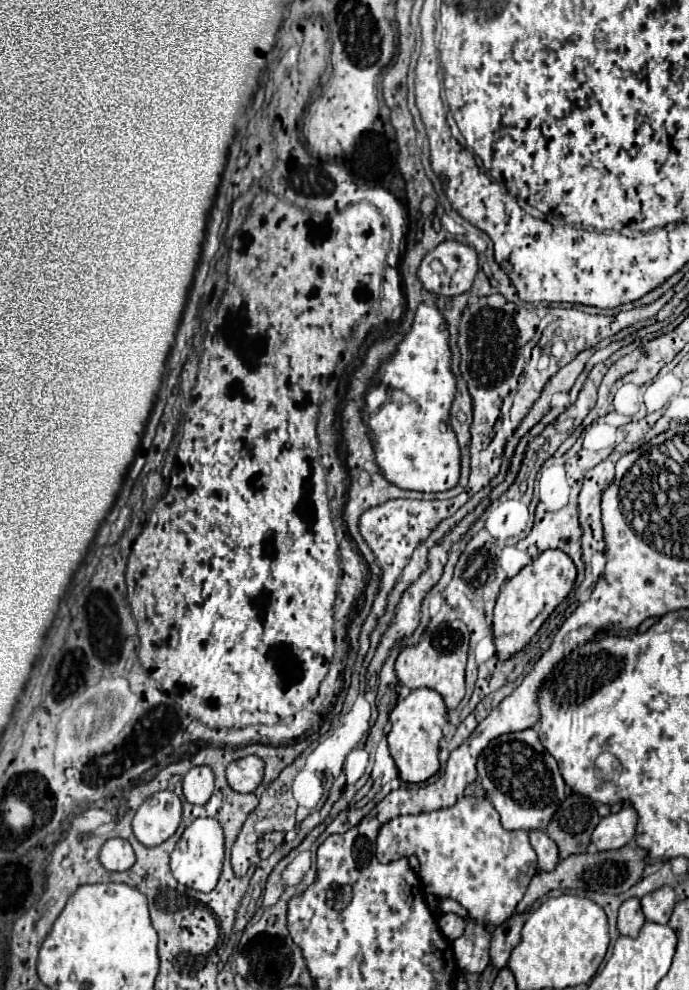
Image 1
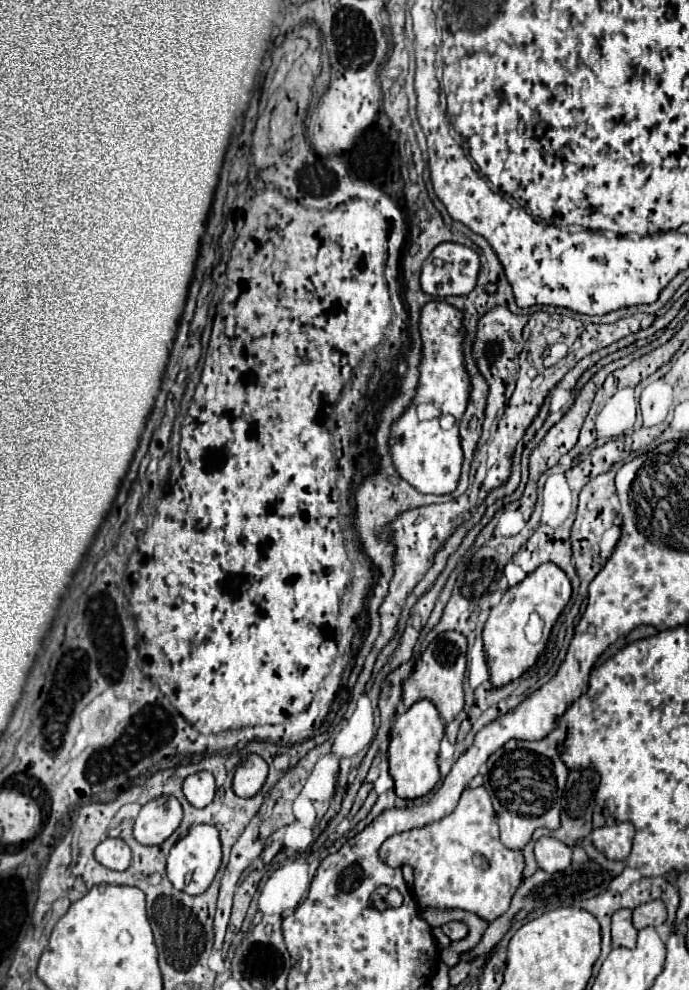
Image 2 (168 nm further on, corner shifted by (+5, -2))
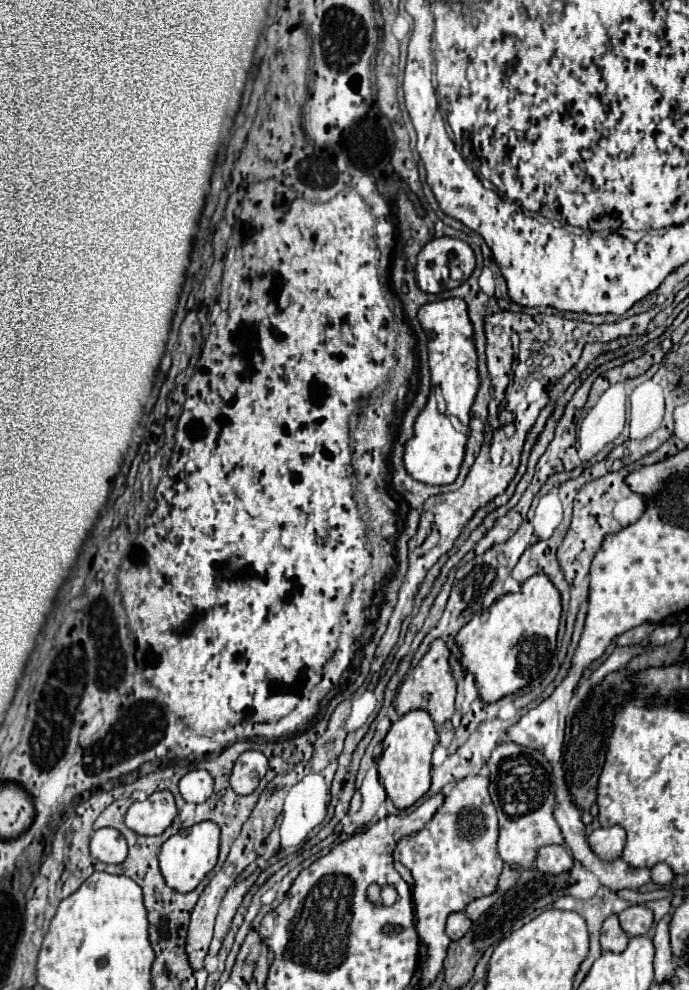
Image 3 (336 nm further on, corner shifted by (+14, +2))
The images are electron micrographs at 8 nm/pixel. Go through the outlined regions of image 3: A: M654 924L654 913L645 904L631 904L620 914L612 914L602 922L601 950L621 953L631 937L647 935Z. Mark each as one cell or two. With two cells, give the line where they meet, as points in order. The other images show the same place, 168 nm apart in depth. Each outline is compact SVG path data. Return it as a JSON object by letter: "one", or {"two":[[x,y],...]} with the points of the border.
{"A":{"two":[[618,914],[619,926],[630,937]]}}

